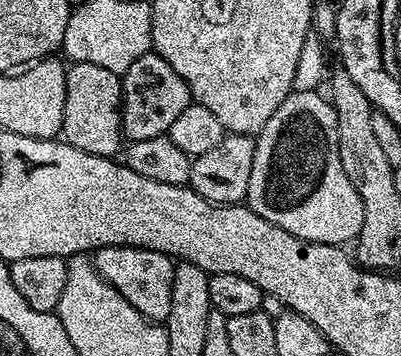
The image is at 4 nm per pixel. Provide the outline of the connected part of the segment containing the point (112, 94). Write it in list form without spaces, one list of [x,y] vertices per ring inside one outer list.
[[[72,63],[67,68],[65,78],[65,114],[63,115],[62,139],[73,145],[77,150],[85,150],[85,154],[97,154],[98,156],[116,155],[115,151],[124,143],[123,134],[123,81],[120,73],[113,70],[105,70],[105,66],[93,66],[92,64]]]

